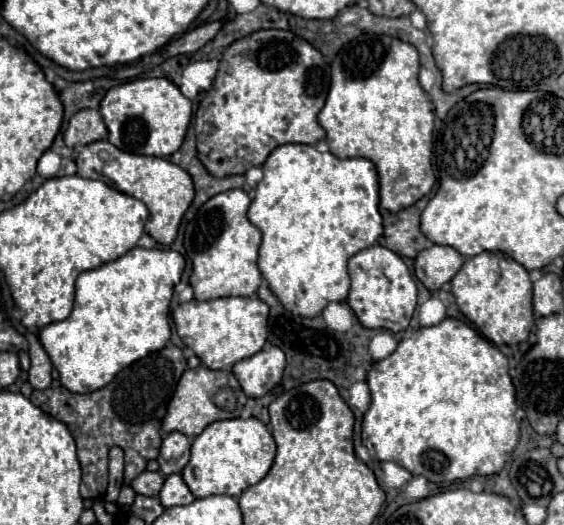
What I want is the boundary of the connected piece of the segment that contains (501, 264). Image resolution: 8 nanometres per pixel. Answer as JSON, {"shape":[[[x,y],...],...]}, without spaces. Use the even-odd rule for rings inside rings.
{"shape":[[[481,252],[479,256],[467,258],[465,264],[461,266],[461,270],[451,280],[451,292],[455,296],[459,310],[465,314],[465,318],[469,322],[473,322],[473,326],[493,344],[497,344],[497,346],[499,344],[519,344],[529,338],[531,328],[533,328],[533,304],[531,304],[533,284],[529,280],[527,270],[513,258],[509,258],[501,252]]]}

